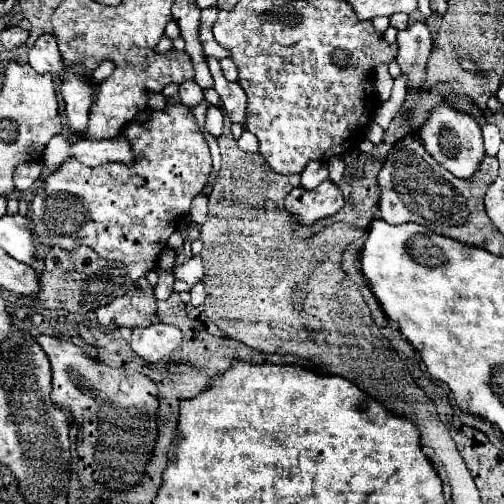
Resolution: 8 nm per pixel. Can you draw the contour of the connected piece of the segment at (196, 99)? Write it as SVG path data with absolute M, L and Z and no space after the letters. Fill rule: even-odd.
M186 81L186 83L180 85L180 99L182 99L184 105L194 107L194 105L198 105L204 99L204 93L194 81Z

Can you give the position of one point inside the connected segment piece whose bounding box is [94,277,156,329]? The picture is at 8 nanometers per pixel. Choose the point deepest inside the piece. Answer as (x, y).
(136, 309)

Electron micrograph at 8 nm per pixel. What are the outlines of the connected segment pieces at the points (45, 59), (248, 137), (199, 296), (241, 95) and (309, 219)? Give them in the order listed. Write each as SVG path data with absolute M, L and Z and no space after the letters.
M40 35L34 47L30 49L30 65L38 73L52 73L56 77L64 75L64 63L52 35Z
M244 131L244 133L242 133L242 137L238 139L238 147L240 147L242 151L248 151L248 153L256 153L256 151L258 151L258 143L256 143L256 137L254 137L252 133Z
M204 283L194 285L194 287L190 289L190 295L192 295L192 299L190 299L190 307L200 307L200 305L204 303L204 299L206 299L206 293L204 293Z
M206 55L206 63L208 63L210 73L214 77L214 89L222 97L222 103L224 103L224 109L226 109L230 121L244 125L244 121L246 121L246 93L244 93L244 89L238 83L230 83L224 79L222 69L220 69L220 61L216 57Z
M322 181L316 189L308 191L302 187L292 189L284 201L284 209L298 219L300 225L314 225L320 219L332 217L344 207L344 197L338 185Z

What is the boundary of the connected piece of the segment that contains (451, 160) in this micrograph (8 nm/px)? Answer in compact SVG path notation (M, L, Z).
M440 101L438 107L432 111L432 117L420 131L420 137L424 139L426 151L432 157L436 157L436 161L444 169L448 169L454 177L460 177L460 179L472 177L484 159L484 145L482 145L482 133L478 123L470 115L452 109L452 105L444 101Z

